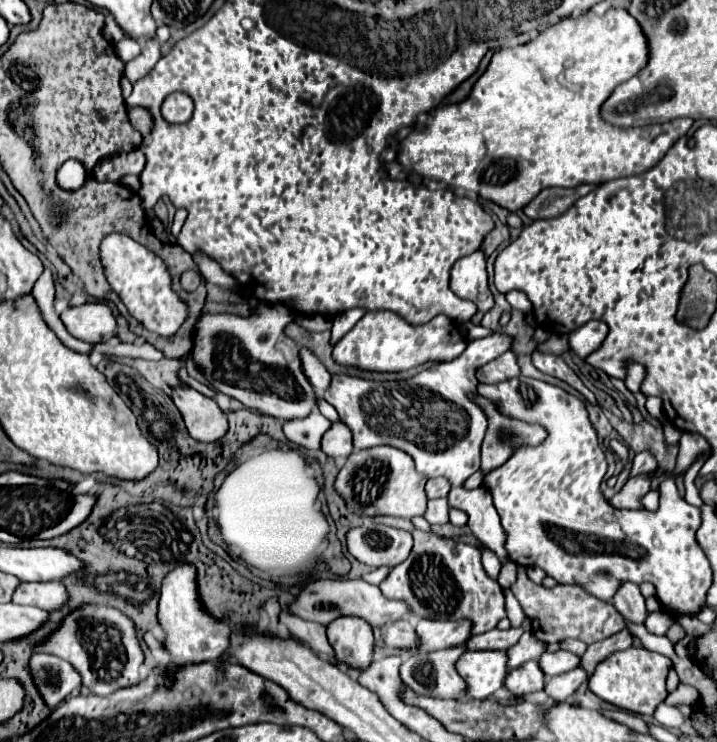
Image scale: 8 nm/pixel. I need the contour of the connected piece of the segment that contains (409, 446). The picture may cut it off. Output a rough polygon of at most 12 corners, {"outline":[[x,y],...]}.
{"outline":[[493,334],[403,382],[333,376],[353,446],[395,446],[451,484],[449,506],[507,562],[481,468],[477,366]]}

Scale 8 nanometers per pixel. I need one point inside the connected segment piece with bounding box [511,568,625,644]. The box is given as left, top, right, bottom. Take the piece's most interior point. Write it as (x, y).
(563, 612)

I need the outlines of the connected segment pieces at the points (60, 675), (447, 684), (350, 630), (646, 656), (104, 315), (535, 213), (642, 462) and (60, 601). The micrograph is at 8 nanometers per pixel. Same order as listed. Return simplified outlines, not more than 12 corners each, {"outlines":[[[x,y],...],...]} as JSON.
{"outlines":[[[47,652],[31,658],[31,672],[49,706],[81,684],[69,662]],[[463,648],[405,658],[403,682],[415,694],[465,698],[455,662]],[[343,616],[327,626],[341,666],[371,666],[375,638],[361,618]],[[627,648],[597,664],[589,690],[649,716],[671,658]],[[103,302],[67,308],[61,320],[75,338],[115,336],[115,318]],[[595,186],[545,188],[523,208],[531,220],[561,216]],[[649,450],[635,454],[631,476],[653,472],[655,456]],[[21,582],[15,604],[47,612],[67,600],[61,582]]]}

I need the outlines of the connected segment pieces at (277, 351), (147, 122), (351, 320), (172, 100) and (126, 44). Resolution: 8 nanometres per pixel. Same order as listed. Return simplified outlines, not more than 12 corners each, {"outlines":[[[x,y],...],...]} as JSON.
{"outlines":[[[293,310],[201,314],[195,360],[217,392],[279,420],[317,410]],[[129,106],[129,120],[143,136],[153,128],[153,116],[145,108]],[[349,310],[333,318],[331,346],[349,332],[365,310]],[[185,94],[165,98],[161,114],[181,124],[191,118],[194,104]],[[125,36],[115,44],[115,52],[129,62],[141,52],[139,40]]]}

